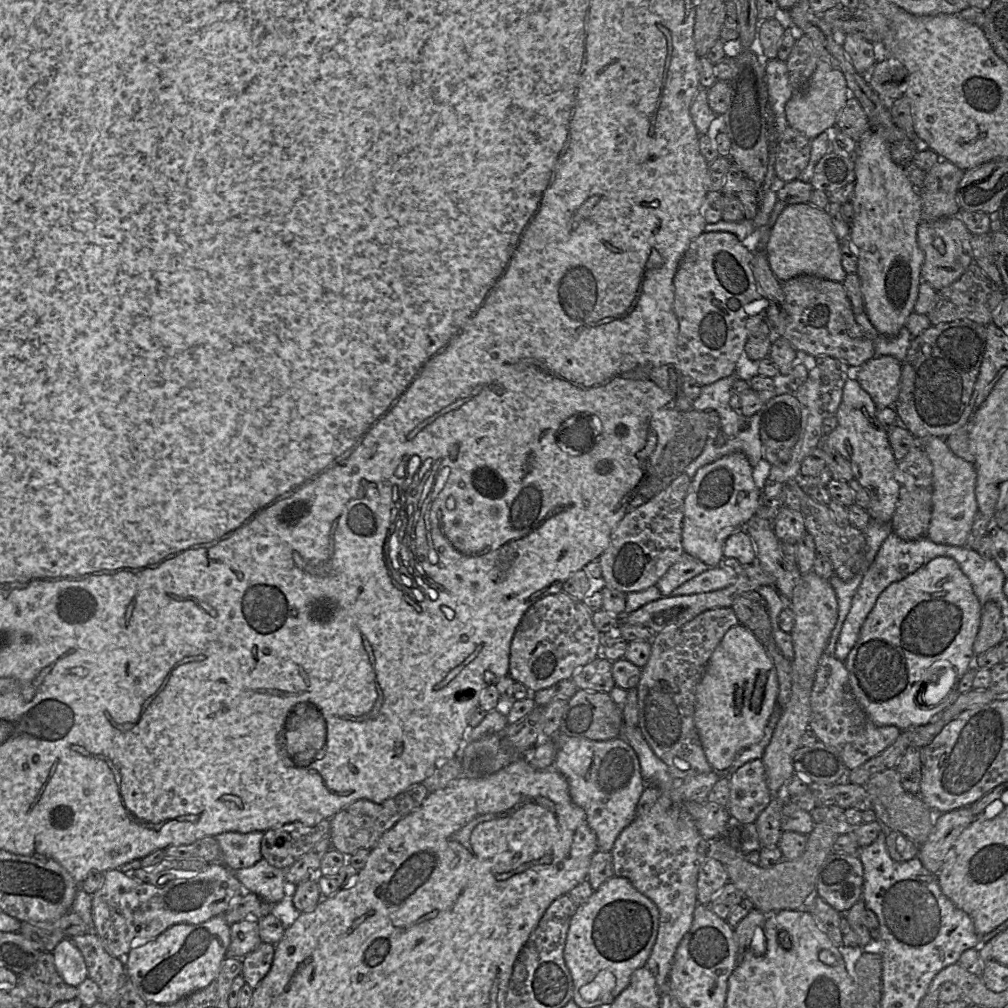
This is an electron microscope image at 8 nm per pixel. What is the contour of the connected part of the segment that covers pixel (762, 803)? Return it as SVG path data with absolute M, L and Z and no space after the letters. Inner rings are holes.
M761 759L746 762L728 776L727 810L736 824L754 823L772 799Z

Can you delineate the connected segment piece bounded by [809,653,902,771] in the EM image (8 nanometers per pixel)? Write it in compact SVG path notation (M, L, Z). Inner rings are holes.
M824 653L818 663L810 695L809 729L817 739L834 747L848 770L853 770L891 746L901 734L896 726L878 726L857 701L849 683L845 661Z

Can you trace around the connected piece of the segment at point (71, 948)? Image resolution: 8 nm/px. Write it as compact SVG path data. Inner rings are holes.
M71 939L60 941L51 953L56 971L67 985L77 987L88 977L84 958Z

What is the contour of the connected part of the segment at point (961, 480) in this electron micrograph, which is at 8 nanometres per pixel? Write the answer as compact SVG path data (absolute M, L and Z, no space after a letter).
M940 437L917 442L933 467L932 515L926 537L936 544L966 546L973 518L978 512L975 495L977 473L974 465L956 456Z

